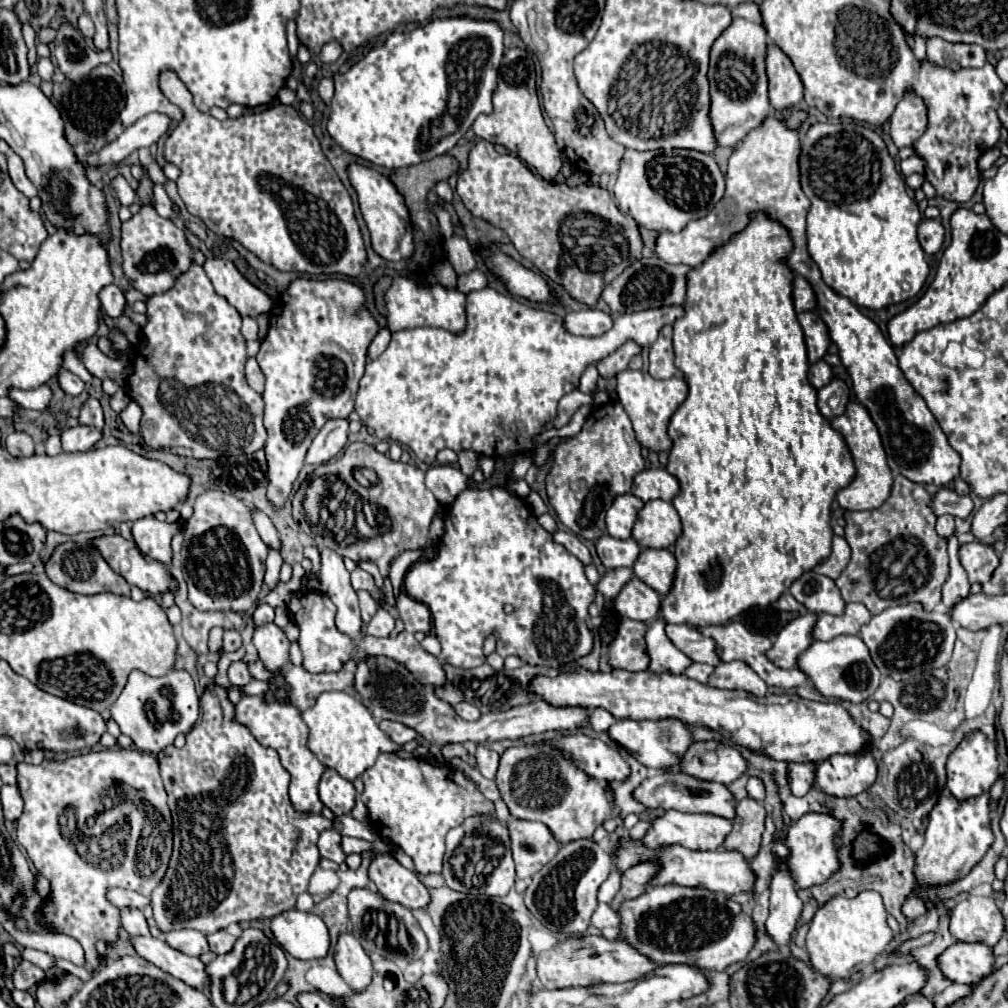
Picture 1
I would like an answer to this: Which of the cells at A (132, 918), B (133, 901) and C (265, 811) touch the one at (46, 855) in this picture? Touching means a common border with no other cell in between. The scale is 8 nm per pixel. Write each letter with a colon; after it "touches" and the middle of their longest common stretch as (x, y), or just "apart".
A: touches (119, 917)
B: touches (126, 889)
C: touches (171, 823)

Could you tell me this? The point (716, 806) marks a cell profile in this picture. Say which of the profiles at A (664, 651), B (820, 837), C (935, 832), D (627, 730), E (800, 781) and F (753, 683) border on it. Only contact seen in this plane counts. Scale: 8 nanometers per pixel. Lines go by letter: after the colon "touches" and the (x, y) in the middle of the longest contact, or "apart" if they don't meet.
A: apart
B: apart
C: apart
D: touches (663, 770)
E: apart
F: apart

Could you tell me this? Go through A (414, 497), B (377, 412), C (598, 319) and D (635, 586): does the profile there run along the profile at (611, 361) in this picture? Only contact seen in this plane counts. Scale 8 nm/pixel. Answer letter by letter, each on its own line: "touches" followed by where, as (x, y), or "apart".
A: apart
B: touches (619, 347)
C: apart
D: apart

